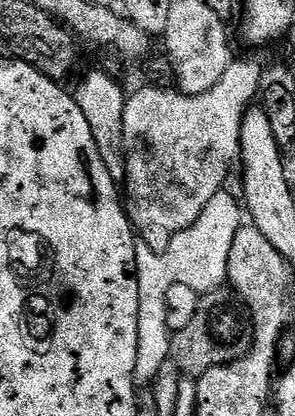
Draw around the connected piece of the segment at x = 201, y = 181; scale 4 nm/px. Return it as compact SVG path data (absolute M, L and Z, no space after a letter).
M237 57L226 68L226 76L222 76L222 80L218 80L218 84L214 84L214 88L210 88L210 92L202 92L198 96L190 96L182 94L175 89L160 89L158 87L145 85L144 90L140 90L137 94L129 93L124 104L124 115L122 116L122 124L124 125L124 145L126 147L126 176L122 183L122 198L126 203L128 211L128 219L132 221L132 229L148 246L153 246L156 252L163 252L168 246L168 241L178 232L182 232L186 228L190 228L190 224L194 224L194 220L198 220L198 216L202 216L202 208L206 208L206 204L210 204L210 200L219 190L225 189L224 181L228 178L228 173L232 170L232 161L237 161L240 152L240 133L242 132L242 120L244 115L248 113L252 102L257 101L258 95L262 90L262 83L266 77L266 66L260 62L255 62L252 58Z

